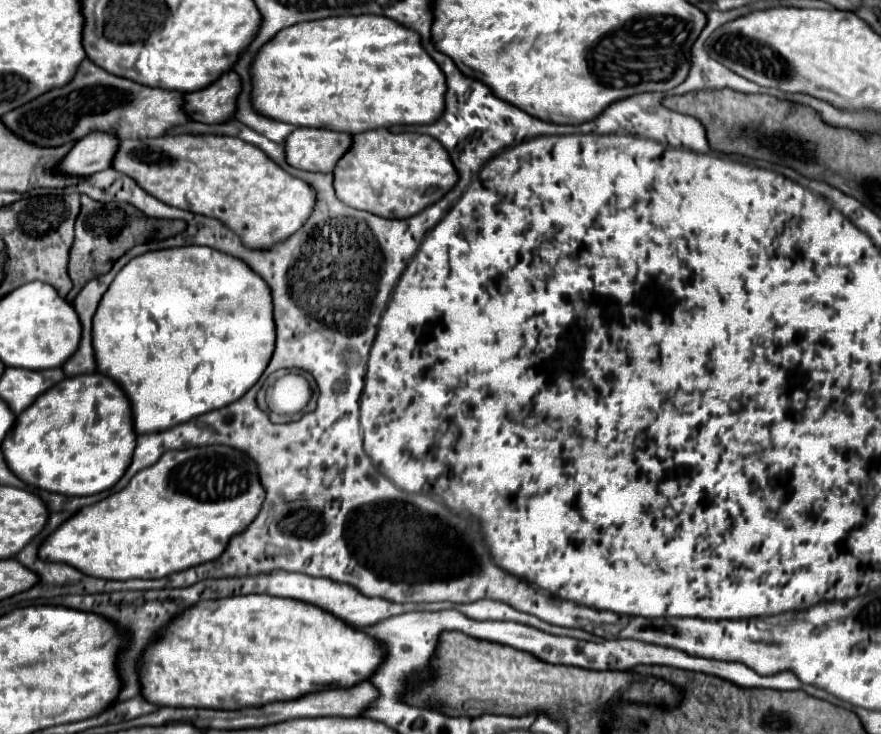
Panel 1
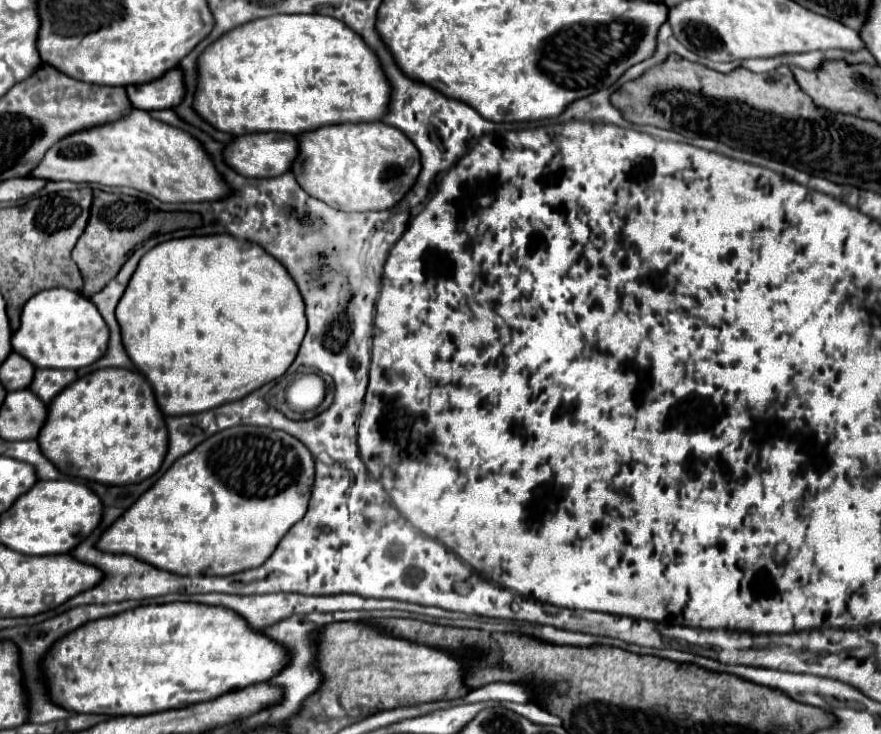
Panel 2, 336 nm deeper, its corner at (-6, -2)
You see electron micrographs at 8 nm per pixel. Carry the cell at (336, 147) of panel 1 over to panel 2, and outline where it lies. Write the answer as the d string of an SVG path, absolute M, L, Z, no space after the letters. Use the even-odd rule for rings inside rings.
M255 133L235 137L225 149L225 161L245 177L277 177L291 171L299 157L299 137L279 133Z

